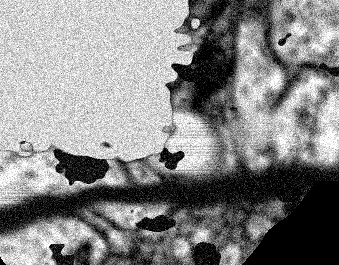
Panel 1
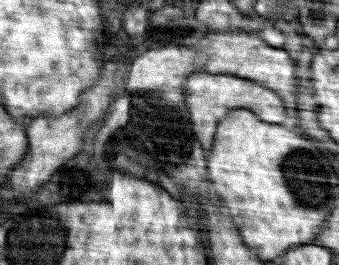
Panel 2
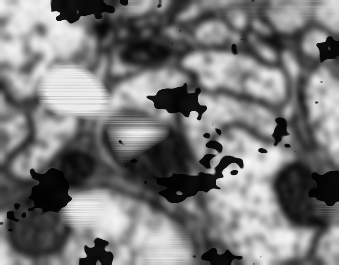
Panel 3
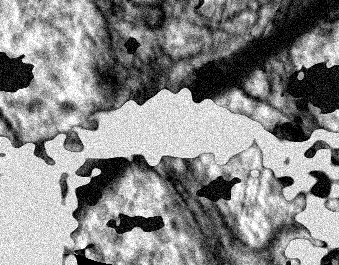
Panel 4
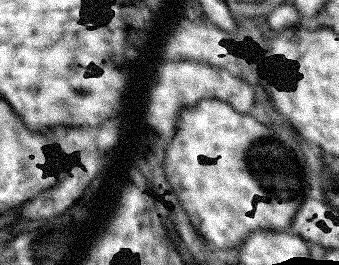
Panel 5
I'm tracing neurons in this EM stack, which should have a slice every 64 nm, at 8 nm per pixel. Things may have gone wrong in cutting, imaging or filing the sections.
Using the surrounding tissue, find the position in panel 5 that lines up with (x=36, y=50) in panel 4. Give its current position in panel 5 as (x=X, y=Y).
(x=54, y=40)

